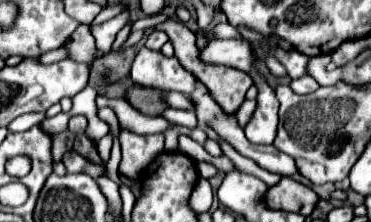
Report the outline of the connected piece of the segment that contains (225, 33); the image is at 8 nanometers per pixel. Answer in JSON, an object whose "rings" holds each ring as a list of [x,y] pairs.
{"rings":[[[228,22],[217,24],[212,30],[211,34],[213,34],[214,39],[238,39],[238,40],[246,40],[244,39],[238,32],[238,30],[231,26]]]}

